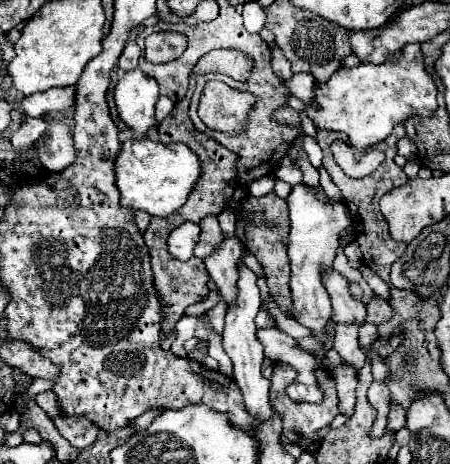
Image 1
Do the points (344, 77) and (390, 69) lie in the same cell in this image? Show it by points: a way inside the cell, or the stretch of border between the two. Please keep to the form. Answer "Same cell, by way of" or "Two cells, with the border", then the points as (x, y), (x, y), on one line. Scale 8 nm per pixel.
Same cell, by way of (352, 83)

